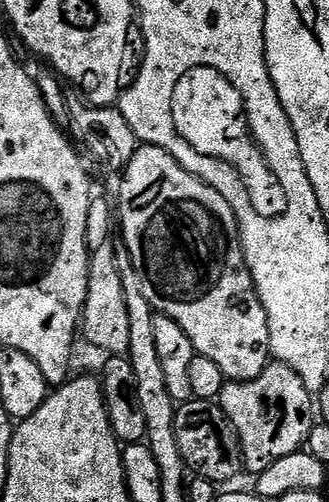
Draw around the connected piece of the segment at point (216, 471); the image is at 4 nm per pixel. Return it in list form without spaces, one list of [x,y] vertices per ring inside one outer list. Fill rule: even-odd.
[[[192,400],[181,405],[176,423],[177,442],[187,465],[208,481],[221,484],[242,470],[240,437],[226,412],[212,400]]]

